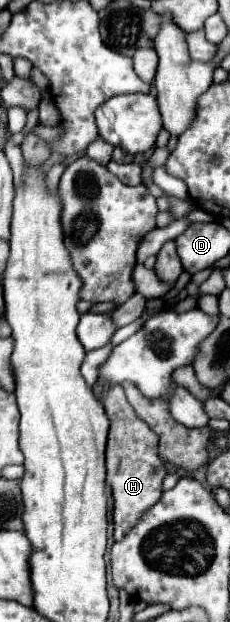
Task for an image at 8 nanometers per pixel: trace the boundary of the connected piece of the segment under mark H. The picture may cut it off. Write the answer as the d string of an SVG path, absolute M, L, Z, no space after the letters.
M120 385L108 387L102 405L110 419L108 445L106 445L106 483L112 489L112 499L114 499L114 509L112 509L114 539L120 541L128 533L128 529L136 525L140 515L160 499L162 479L166 475L166 469L156 451L158 437L150 431L150 427L142 419L138 419L132 405L126 401L124 389Z

